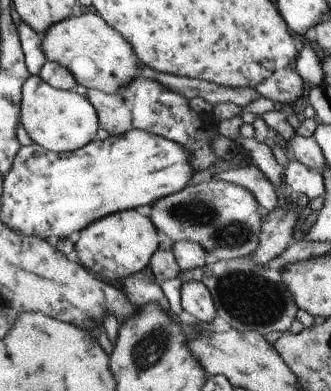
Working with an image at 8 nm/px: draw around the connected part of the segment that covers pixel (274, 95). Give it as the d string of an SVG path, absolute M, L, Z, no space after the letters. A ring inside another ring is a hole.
M290 67L277 69L268 79L260 81L255 90L260 96L271 99L276 107L286 110L302 103L307 96L304 80Z

